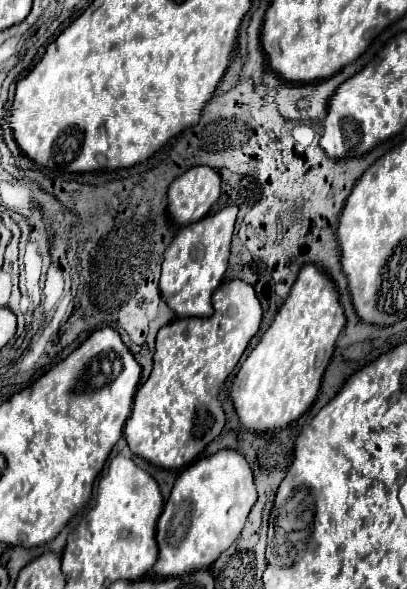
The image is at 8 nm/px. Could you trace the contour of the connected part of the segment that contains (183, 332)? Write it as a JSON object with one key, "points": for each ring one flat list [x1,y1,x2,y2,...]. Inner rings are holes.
{"points":[[228,280,220,284,214,292,214,314,210,318,178,318,164,328,160,328,156,336,156,352,154,352,154,368,146,384,142,384,136,392,132,414,124,426,124,436,132,454,148,460,154,466,180,470,188,466,194,458,198,458,204,448,222,432,226,424,226,414,218,394,236,368,240,356,244,354,248,342,260,328,262,306,254,294,254,288,242,280]]}

